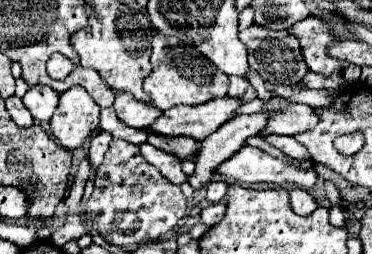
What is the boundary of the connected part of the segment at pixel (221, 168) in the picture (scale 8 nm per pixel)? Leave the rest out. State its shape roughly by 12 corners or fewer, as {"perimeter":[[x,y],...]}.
{"perimeter":[[248,145],[216,171],[240,183],[314,189],[318,171]]}

